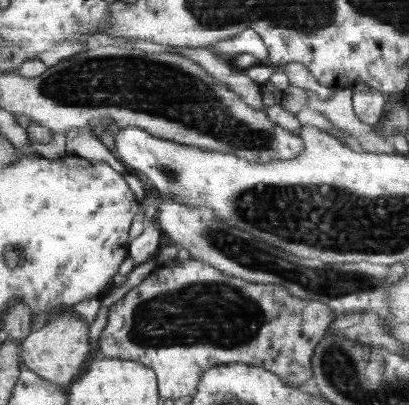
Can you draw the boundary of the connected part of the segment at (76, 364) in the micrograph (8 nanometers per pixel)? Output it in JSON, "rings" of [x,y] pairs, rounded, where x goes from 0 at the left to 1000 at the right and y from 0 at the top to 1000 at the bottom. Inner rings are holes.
{"rings":[[[186,775],[132,778],[110,807],[78,817],[59,837],[49,872],[54,896],[125,946],[164,951],[181,943],[208,919],[205,901],[222,872],[218,800]]]}

